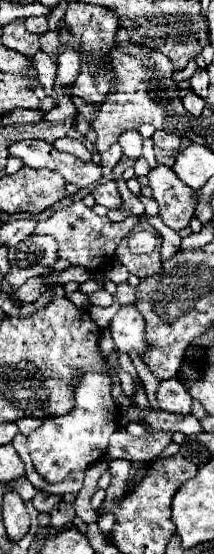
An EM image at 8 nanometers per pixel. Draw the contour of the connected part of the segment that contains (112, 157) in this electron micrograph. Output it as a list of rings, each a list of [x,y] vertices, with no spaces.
[[[114,143],[108,151],[102,153],[102,167],[110,167],[112,169],[120,159],[122,159],[122,149],[120,149],[118,143]]]

